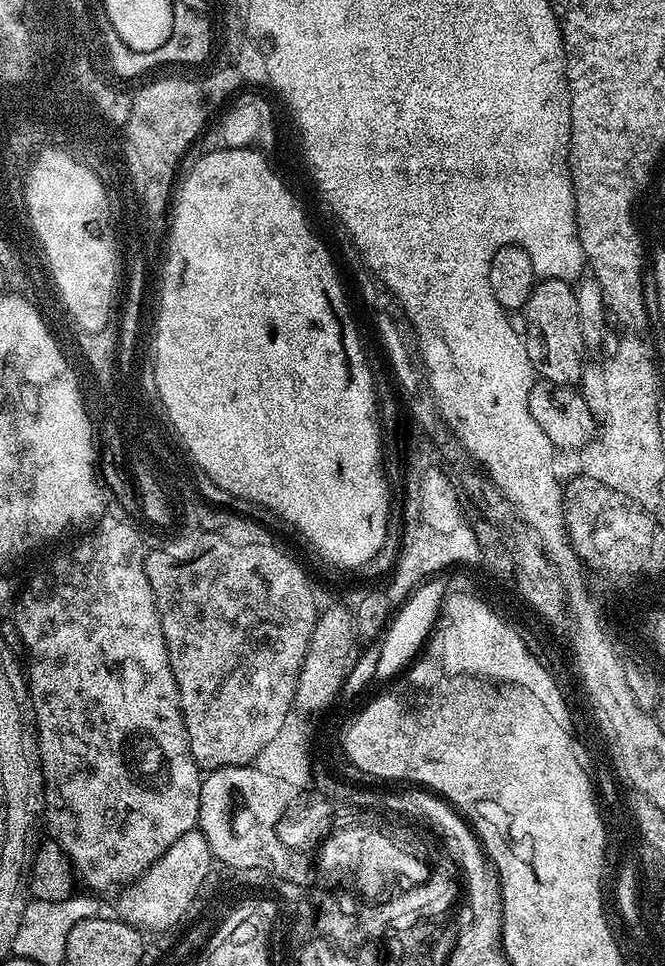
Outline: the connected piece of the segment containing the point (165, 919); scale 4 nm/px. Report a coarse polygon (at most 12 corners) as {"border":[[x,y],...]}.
{"border":[[199,830],[181,831],[120,895],[124,916],[163,928],[213,871]]}

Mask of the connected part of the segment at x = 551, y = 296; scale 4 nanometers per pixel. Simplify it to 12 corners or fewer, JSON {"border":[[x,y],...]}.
{"border":[[541,279],[522,311],[533,371],[577,385],[586,349],[567,280]]}

